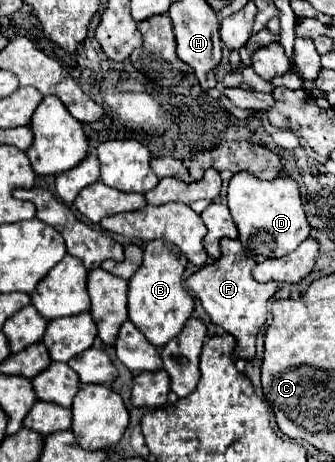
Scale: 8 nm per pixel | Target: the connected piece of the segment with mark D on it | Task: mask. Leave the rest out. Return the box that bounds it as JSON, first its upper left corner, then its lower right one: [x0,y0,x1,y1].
[227,171,311,263]

